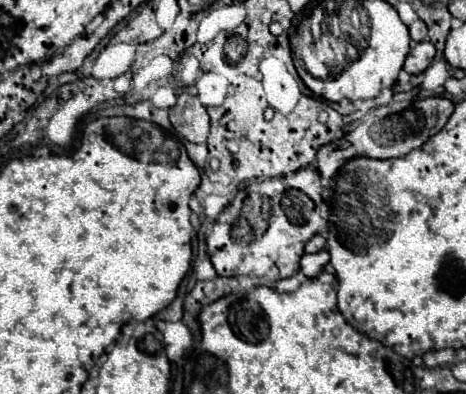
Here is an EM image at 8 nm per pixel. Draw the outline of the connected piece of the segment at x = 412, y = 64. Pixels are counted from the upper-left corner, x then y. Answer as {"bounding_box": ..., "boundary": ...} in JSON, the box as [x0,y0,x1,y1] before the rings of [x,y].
{"bounding_box":[404,39,434,73],"boundary":[[[422,39],[422,41],[416,41],[412,43],[410,47],[410,53],[404,61],[404,69],[408,73],[420,73],[428,67],[430,59],[434,55],[434,43],[430,39]]]}

